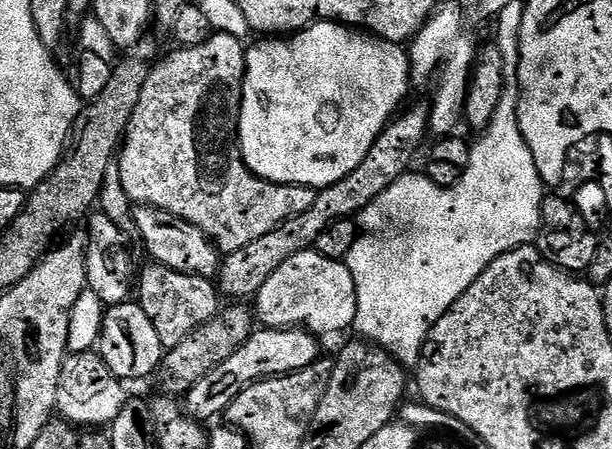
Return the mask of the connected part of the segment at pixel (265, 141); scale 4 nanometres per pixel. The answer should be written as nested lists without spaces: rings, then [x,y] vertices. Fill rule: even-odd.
[[[320,21],[309,25],[307,29],[299,29],[297,33],[279,36],[277,39],[258,39],[246,50],[246,74],[242,80],[242,106],[238,109],[238,146],[242,149],[242,158],[246,166],[265,181],[277,185],[307,185],[310,189],[321,191],[332,183],[340,183],[360,163],[364,163],[364,155],[372,151],[372,143],[385,131],[392,118],[399,112],[406,92],[412,89],[410,75],[409,52],[397,41],[386,41],[383,37],[375,37],[369,31],[341,24],[337,21]]]

